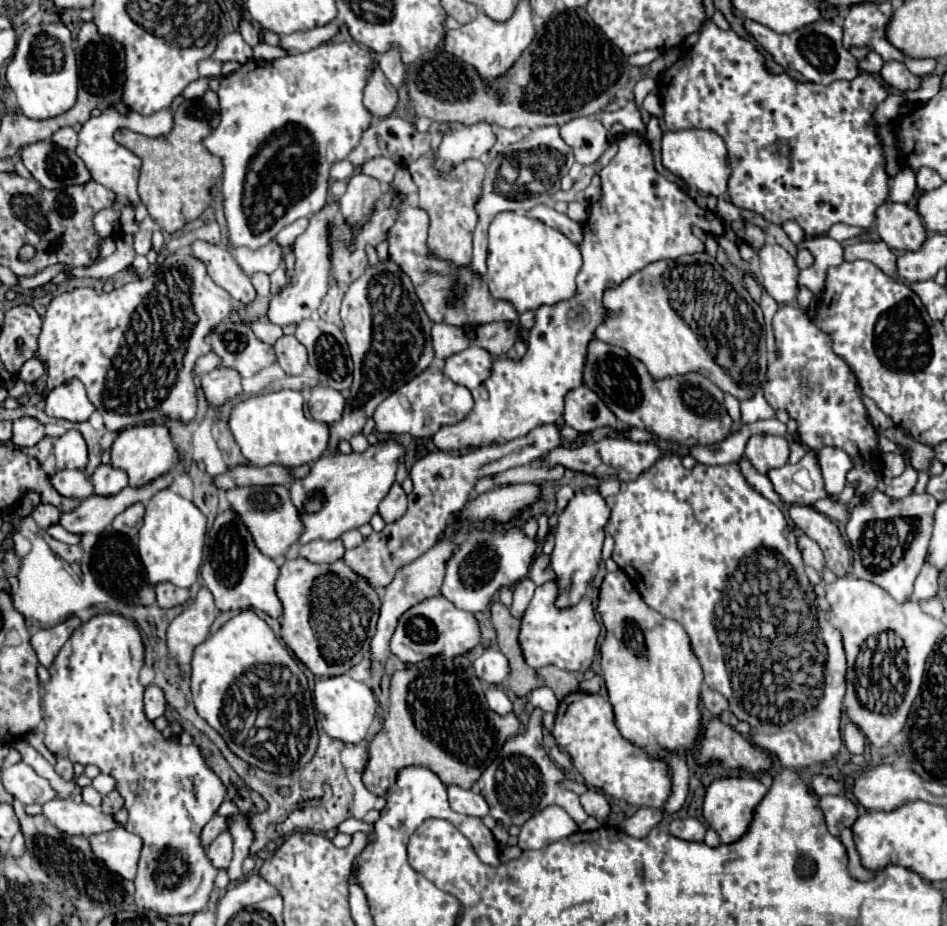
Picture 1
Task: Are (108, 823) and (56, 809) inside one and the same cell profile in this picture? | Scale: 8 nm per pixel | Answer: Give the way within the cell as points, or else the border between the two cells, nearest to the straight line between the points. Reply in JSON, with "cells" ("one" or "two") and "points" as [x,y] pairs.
{"cells":"one","points":[[81,813]]}

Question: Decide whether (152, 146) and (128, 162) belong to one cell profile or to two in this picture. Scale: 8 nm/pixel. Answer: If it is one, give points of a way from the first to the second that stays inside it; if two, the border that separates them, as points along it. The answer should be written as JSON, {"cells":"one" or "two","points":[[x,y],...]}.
{"cells":"two","points":[[137,189],[142,160],[137,155],[134,155],[132,151],[126,149],[126,147],[116,143],[114,139]]}

